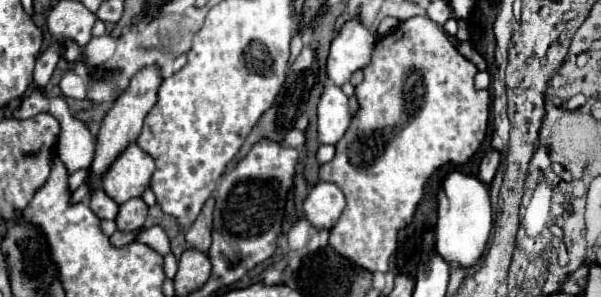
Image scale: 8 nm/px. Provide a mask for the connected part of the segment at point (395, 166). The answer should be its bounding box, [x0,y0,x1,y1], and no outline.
[319,17,489,271]

